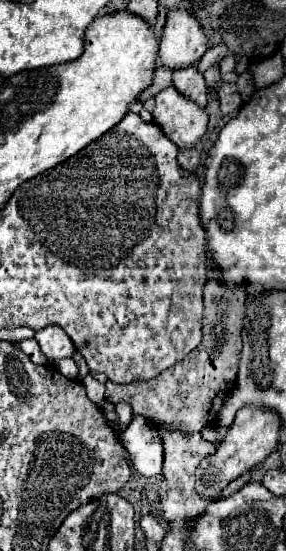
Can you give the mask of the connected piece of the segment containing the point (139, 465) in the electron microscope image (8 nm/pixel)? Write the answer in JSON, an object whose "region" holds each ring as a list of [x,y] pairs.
{"region":[[[134,415],[128,429],[120,435],[120,441],[140,475],[156,477],[162,473],[162,445],[156,427],[148,419]]]}

